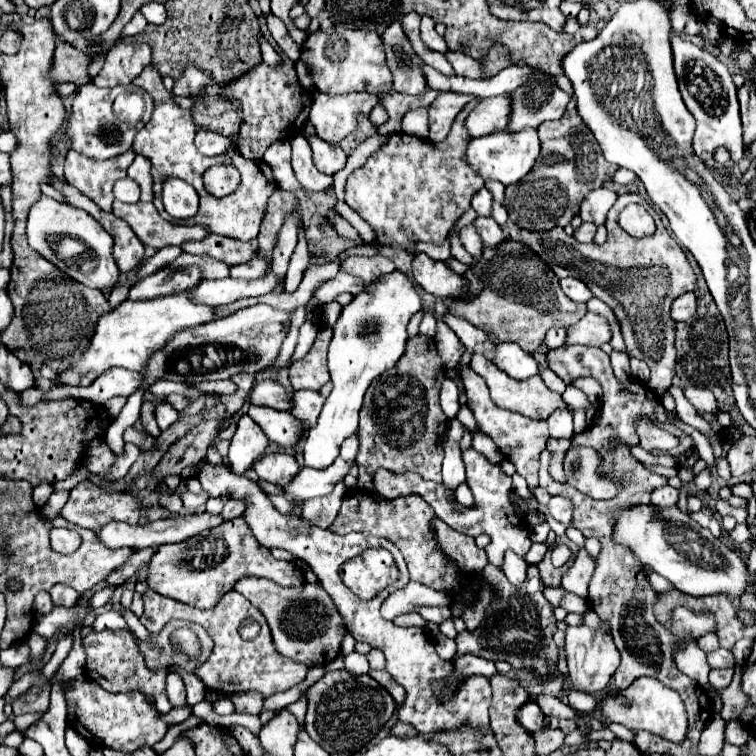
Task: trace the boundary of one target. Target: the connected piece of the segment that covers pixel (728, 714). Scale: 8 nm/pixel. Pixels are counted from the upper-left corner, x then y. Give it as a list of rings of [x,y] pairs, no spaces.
[[[735,665],[735,675],[733,675],[733,681],[727,689],[721,691],[721,697],[723,697],[723,711],[721,711],[721,717],[725,721],[739,721],[747,703],[749,703],[749,697],[743,693],[741,689],[741,677],[743,677],[743,667],[741,665]]]

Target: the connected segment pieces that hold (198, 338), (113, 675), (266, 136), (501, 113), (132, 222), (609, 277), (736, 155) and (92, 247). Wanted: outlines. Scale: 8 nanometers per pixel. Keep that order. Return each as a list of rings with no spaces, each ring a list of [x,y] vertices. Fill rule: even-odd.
[[[255,305],[249,309],[239,309],[223,319],[217,319],[215,323],[207,323],[203,327],[195,327],[193,331],[181,331],[151,359],[151,371],[143,375],[143,389],[133,393],[125,407],[121,409],[119,417],[111,423],[111,427],[105,433],[105,443],[111,447],[115,455],[121,455],[125,449],[123,441],[123,431],[131,427],[139,419],[143,395],[159,379],[169,379],[169,381],[179,381],[179,383],[189,383],[189,385],[199,385],[203,381],[219,381],[219,379],[229,379],[235,373],[259,373],[265,371],[281,351],[281,343],[287,335],[287,323],[291,321],[293,311],[279,311],[269,305]]]
[[[99,631],[95,637],[83,637],[81,645],[87,653],[85,661],[85,673],[97,681],[103,689],[109,689],[113,693],[123,693],[123,691],[141,691],[145,695],[151,695],[155,699],[155,705],[159,713],[169,713],[171,703],[165,693],[165,677],[167,671],[147,671],[143,663],[143,655],[139,655],[139,647],[135,643],[133,633],[129,631]]]
[[[261,61],[251,71],[243,73],[241,77],[237,77],[233,81],[225,81],[225,83],[217,83],[205,71],[197,69],[195,65],[187,65],[183,69],[183,75],[175,81],[173,93],[177,97],[209,95],[215,99],[237,103],[241,107],[243,119],[241,119],[237,139],[225,137],[225,135],[221,135],[217,131],[209,131],[209,129],[197,131],[195,147],[205,157],[217,157],[217,155],[227,155],[229,151],[237,151],[245,159],[261,159],[271,143],[281,141],[281,139],[289,141],[295,135],[303,133],[303,127],[307,123],[307,117],[309,117],[309,111],[313,105],[313,93],[305,87],[301,87],[301,91],[299,91],[295,67],[289,63],[281,63],[279,67],[269,67],[265,61]]]
[[[509,93],[481,99],[479,105],[469,113],[465,127],[471,137],[489,135],[495,131],[505,131],[511,117],[511,97]]]
[[[121,201],[113,203],[113,213],[121,217],[141,239],[143,245],[161,249],[167,245],[181,245],[183,241],[197,241],[209,235],[203,227],[187,227],[187,225],[171,225],[163,221],[163,217],[155,211],[153,203],[135,203],[127,205]]]
[[[631,194],[617,197],[617,203],[607,215],[607,241],[603,245],[579,243],[573,235],[567,235],[563,227],[553,227],[549,231],[537,233],[519,229],[513,221],[507,221],[507,229],[511,241],[519,241],[535,255],[539,255],[541,261],[547,263],[559,279],[571,275],[579,277],[593,291],[595,297],[605,301],[615,311],[621,323],[623,337],[635,339],[633,351],[639,353],[639,359],[645,361],[651,369],[649,389],[661,397],[675,375],[677,359],[673,345],[675,321],[671,319],[669,309],[677,295],[693,291],[695,273],[677,241],[665,229],[657,211],[651,211],[657,221],[657,231],[649,239],[635,239],[617,225],[617,217],[623,208],[631,203],[635,203]],[[637,339],[641,339],[641,343]]]
[[[671,33],[671,49],[673,49],[673,67],[675,67],[677,81],[679,81],[679,91],[683,95],[687,109],[697,121],[697,131],[693,139],[695,153],[703,161],[709,161],[713,159],[715,149],[723,145],[725,149],[729,149],[733,159],[741,159],[743,139],[741,139],[739,101],[737,101],[737,89],[735,89],[729,69],[715,55],[679,37],[677,33]]]
[[[41,197],[29,211],[29,219],[27,219],[27,239],[29,239],[29,247],[39,251],[45,259],[49,259],[51,263],[55,263],[63,273],[67,273],[71,279],[99,289],[99,291],[107,291],[113,289],[115,283],[119,281],[119,267],[113,259],[113,239],[107,231],[103,231],[103,227],[99,227],[99,223],[95,223],[95,219],[91,215],[87,215],[83,209],[77,209],[73,205],[63,205],[57,203],[51,197]],[[63,237],[71,237],[83,243],[85,251],[81,255],[75,257],[59,257],[57,255],[57,243]]]

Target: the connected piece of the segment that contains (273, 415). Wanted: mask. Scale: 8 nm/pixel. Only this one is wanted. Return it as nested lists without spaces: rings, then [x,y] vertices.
[[[249,405],[247,415],[267,433],[271,441],[275,441],[279,447],[293,449],[299,445],[303,435],[307,433],[303,423],[293,417],[289,411],[277,411],[271,407],[261,405]]]

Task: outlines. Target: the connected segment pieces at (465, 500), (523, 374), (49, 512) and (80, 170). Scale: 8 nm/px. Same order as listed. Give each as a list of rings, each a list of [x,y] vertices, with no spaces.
[[[463,483],[463,485],[457,487],[455,497],[457,497],[457,501],[463,503],[465,507],[473,507],[473,505],[475,505],[475,503],[473,503],[473,493],[471,493],[471,489],[467,487],[467,483]]]
[[[501,343],[493,353],[493,363],[513,379],[529,379],[539,375],[539,363],[517,343]]]
[[[55,491],[51,497],[49,497],[49,501],[41,507],[41,515],[47,519],[47,521],[51,521],[55,515],[59,515],[59,511],[63,509],[63,505],[67,503],[67,499],[69,499],[69,491]]]
[[[131,149],[105,161],[95,161],[77,151],[69,151],[65,161],[65,179],[69,185],[95,201],[103,211],[111,211],[111,203],[115,199],[113,185],[117,179],[125,177],[133,159],[135,151]]]

